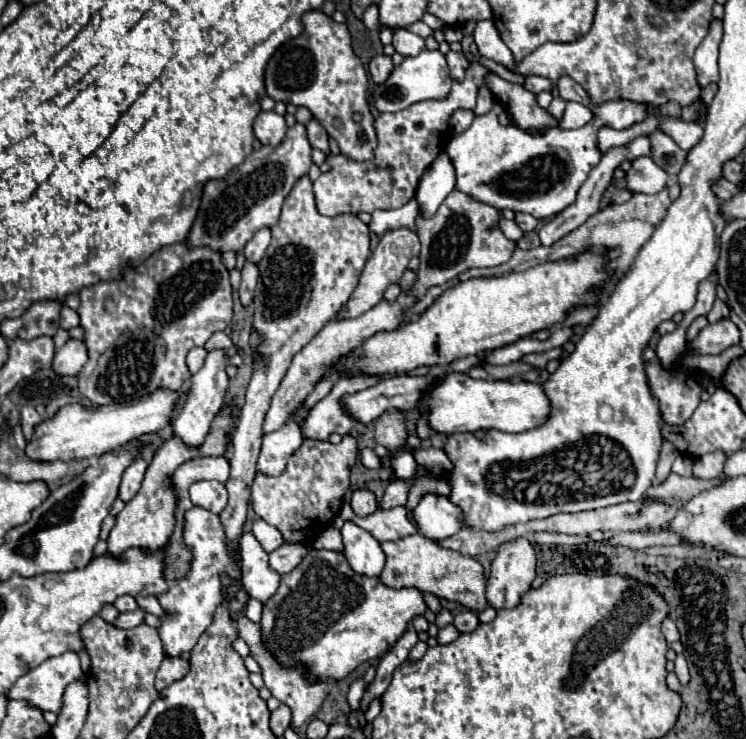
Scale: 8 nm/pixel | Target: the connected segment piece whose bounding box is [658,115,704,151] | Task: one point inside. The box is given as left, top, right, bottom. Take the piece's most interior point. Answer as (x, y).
(687, 134)

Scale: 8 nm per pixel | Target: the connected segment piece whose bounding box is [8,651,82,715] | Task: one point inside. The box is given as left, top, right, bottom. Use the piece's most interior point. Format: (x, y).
(43, 687)

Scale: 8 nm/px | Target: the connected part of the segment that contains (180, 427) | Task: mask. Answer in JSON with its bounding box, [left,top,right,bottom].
[172,349,228,447]

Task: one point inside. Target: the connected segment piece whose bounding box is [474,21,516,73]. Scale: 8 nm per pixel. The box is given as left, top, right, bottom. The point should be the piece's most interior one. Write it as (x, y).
(488, 41)

